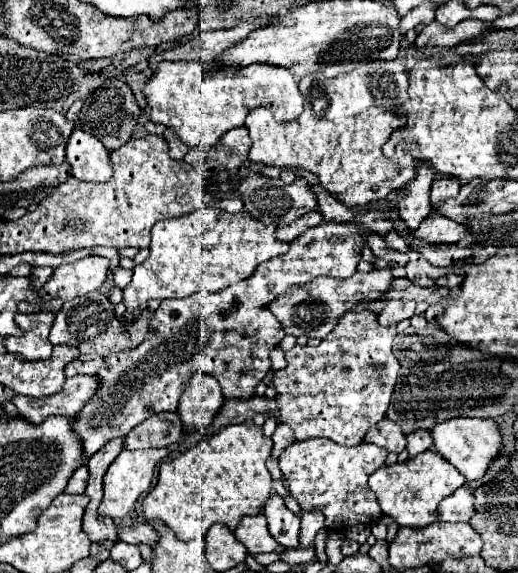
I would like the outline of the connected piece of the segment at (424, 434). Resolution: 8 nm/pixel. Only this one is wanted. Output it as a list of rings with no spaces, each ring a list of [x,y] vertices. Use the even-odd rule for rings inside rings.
[[[414,431],[414,433],[410,433],[406,437],[406,441],[408,441],[406,451],[408,451],[410,457],[414,457],[414,455],[418,455],[418,453],[422,453],[422,451],[426,451],[426,449],[432,447],[428,431]]]

